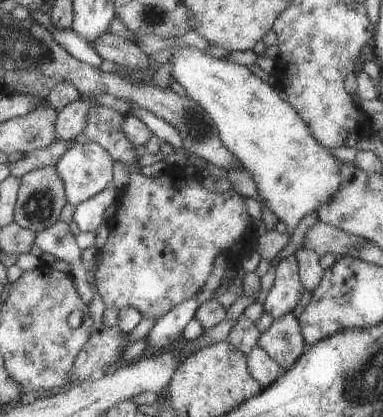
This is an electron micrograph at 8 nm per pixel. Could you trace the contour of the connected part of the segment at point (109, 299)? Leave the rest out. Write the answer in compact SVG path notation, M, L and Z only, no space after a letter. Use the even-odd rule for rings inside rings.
M107 103L93 104L87 110L88 124L83 126L81 137L99 143L113 160L125 164L129 168L129 182L123 188L117 199L117 210L110 220L110 232L106 243L101 248L101 258L97 260L96 288L102 301L108 308L132 306L141 312L143 318L159 319L165 316L171 308L175 308L184 300L192 299L207 282L213 270L216 258L220 254L228 256L229 262L239 265L242 256L253 250L255 240L251 238L253 219L245 208L247 197L241 196L234 189L223 194L209 192L197 174L187 174L185 167L177 164L167 164L167 167L157 177L146 177L137 168L138 158L135 145L125 138L121 122L125 115L119 110L108 108ZM241 244L241 252L233 257L233 247Z

